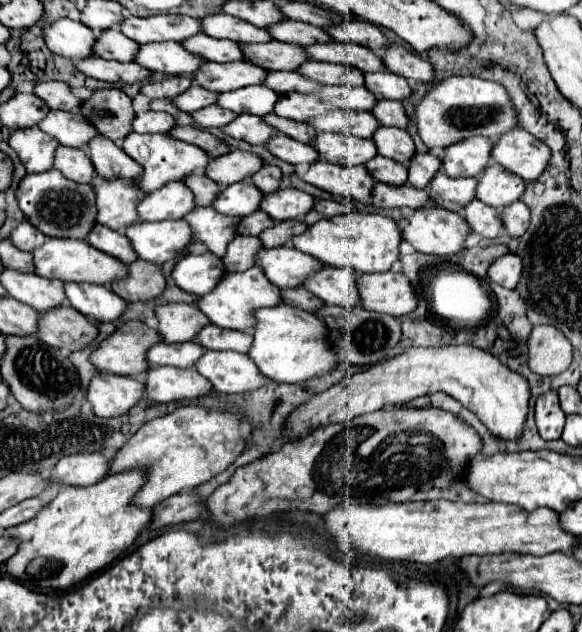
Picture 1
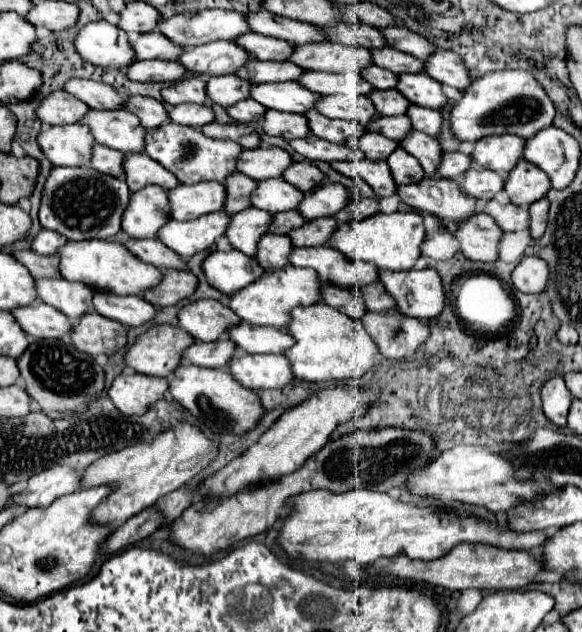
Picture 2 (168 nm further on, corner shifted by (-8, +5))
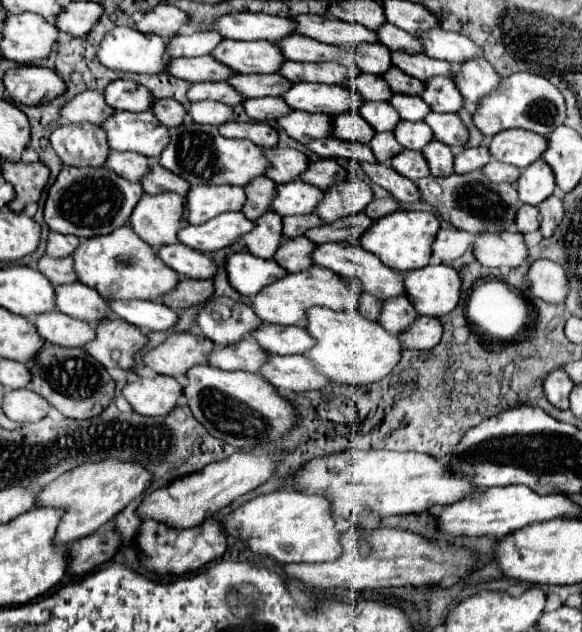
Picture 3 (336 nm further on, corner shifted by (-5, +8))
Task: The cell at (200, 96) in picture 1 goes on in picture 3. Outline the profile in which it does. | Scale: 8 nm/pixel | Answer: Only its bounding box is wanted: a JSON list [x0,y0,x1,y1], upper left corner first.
[227,74,291,98]

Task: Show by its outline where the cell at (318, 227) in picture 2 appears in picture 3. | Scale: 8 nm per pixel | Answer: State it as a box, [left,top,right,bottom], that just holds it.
[305,214,371,246]

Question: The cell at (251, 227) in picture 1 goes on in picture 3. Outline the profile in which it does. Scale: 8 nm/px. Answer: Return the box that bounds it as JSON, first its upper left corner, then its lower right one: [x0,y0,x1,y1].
[283,214,323,236]

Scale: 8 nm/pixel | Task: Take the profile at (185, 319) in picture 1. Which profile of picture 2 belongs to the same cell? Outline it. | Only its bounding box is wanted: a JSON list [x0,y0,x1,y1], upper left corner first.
[178,299,242,341]

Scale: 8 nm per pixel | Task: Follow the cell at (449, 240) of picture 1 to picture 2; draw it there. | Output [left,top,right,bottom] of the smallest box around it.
[454,213,502,263]

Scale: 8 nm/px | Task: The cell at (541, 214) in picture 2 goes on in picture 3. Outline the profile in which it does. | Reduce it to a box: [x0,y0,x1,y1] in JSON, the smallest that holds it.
[539,196,563,238]

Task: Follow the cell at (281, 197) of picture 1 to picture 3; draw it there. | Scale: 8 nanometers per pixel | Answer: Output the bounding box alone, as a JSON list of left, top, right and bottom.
[315,178,373,222]

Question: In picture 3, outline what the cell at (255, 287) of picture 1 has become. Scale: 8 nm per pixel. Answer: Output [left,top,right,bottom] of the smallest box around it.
[249,266,361,326]

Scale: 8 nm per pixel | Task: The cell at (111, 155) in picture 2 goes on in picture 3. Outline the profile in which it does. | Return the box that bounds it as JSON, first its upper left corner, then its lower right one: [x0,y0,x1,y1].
[105,150,149,182]

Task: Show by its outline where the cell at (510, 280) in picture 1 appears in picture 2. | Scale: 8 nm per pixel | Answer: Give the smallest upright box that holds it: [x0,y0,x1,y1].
[512,257,550,293]

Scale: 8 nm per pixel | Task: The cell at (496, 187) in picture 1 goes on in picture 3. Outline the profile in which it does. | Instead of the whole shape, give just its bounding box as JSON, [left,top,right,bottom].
[517,160,555,206]

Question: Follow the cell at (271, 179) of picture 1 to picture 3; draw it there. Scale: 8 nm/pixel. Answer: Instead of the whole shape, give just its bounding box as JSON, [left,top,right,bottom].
[299,160,347,190]

